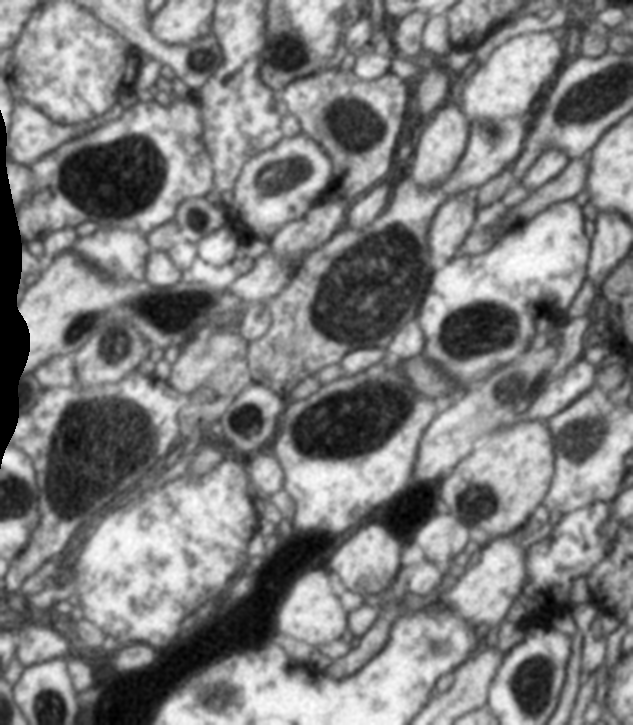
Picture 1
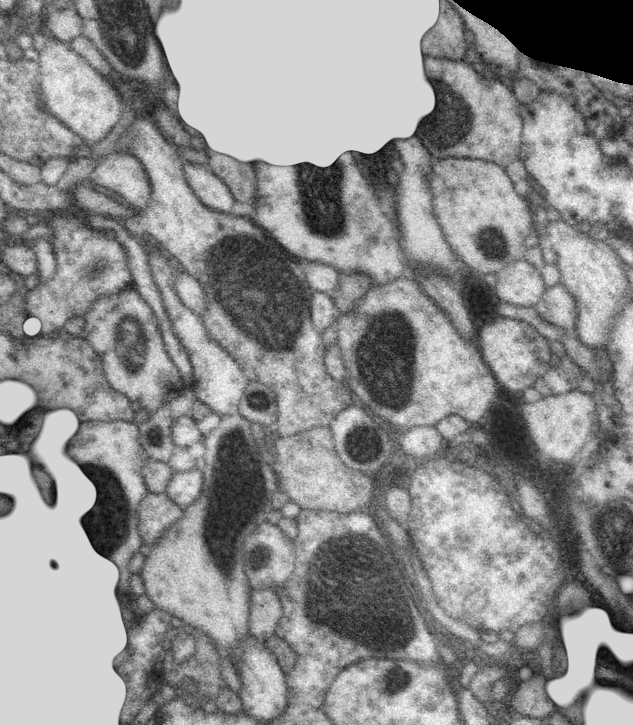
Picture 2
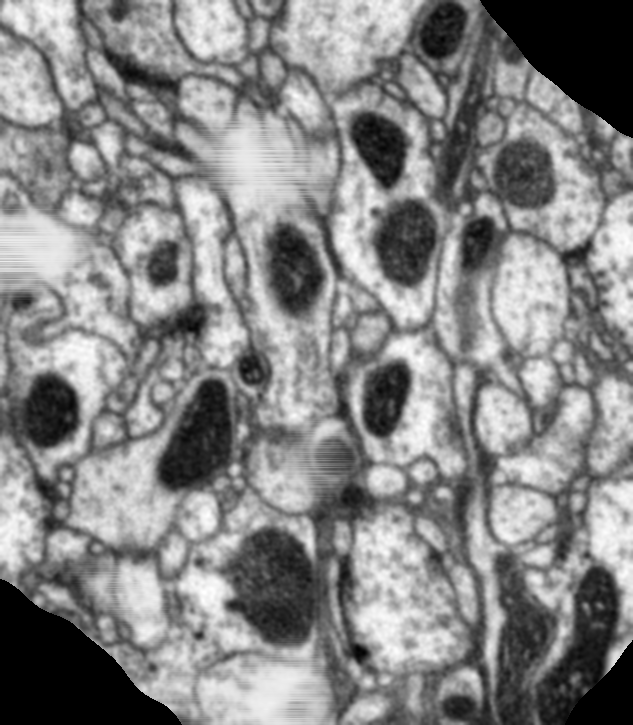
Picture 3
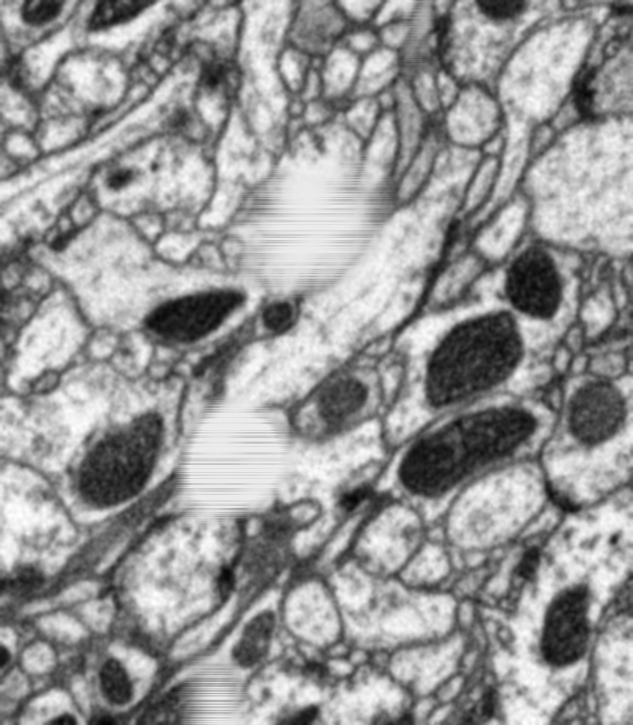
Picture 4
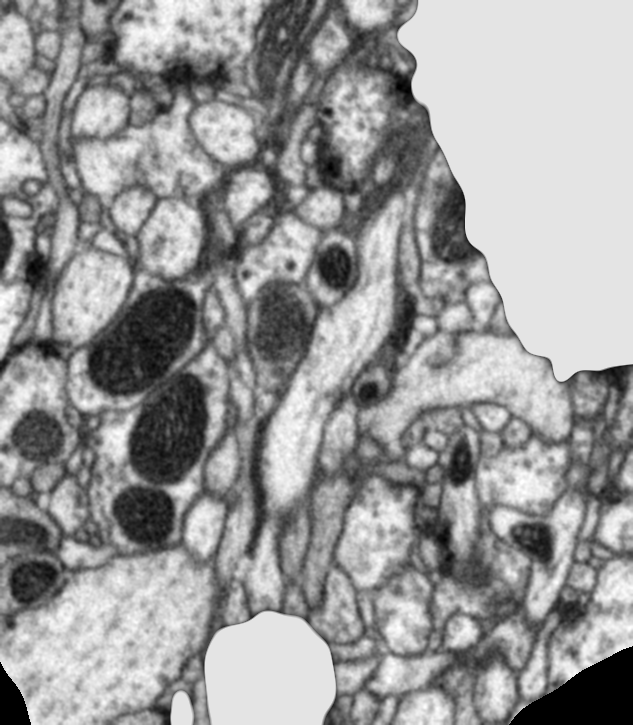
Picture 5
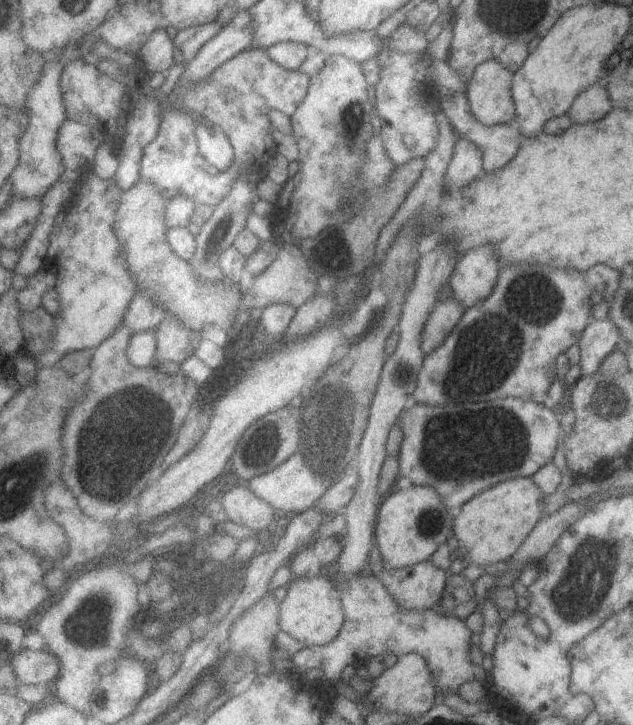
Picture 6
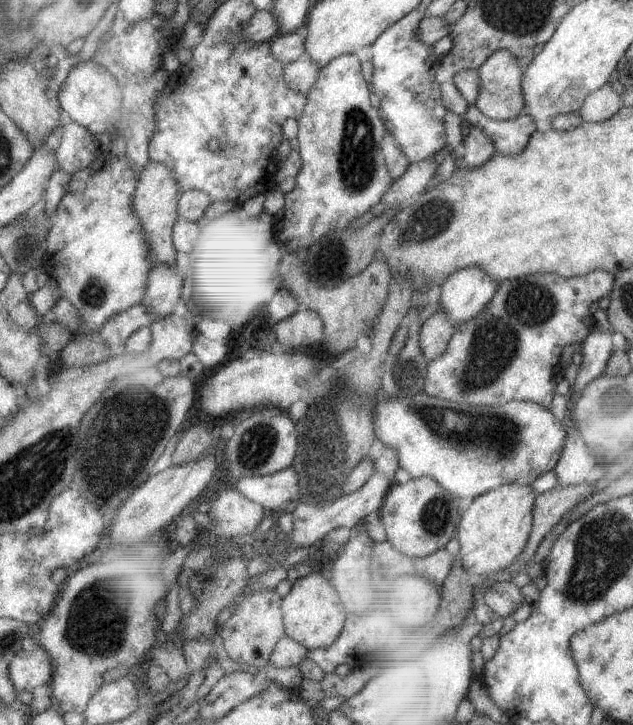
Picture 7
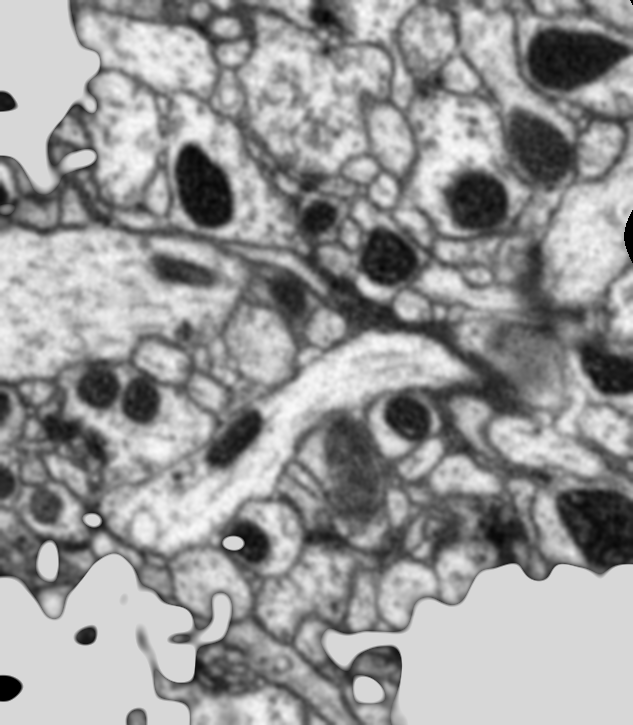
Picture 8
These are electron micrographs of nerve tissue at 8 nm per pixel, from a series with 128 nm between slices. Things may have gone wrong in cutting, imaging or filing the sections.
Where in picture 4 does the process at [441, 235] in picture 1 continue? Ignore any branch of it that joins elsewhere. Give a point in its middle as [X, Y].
[483, 178]

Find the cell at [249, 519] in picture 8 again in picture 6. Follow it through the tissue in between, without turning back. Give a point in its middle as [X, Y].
[414, 524]

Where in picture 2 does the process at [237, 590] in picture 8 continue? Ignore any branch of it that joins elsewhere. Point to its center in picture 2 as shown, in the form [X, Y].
[487, 223]

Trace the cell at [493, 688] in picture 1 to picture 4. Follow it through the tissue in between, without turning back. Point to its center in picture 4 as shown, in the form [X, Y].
[585, 563]

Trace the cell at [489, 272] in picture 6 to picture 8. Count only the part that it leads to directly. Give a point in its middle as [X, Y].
[167, 365]

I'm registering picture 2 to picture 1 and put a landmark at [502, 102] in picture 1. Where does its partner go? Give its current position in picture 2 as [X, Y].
[104, 124]

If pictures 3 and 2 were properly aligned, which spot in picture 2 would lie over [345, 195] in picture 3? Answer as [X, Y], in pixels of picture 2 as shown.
[278, 197]

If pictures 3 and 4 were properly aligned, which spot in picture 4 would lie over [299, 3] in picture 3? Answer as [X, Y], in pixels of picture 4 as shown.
[598, 138]

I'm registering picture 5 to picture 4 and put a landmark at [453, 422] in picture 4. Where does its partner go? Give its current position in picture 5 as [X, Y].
[168, 361]

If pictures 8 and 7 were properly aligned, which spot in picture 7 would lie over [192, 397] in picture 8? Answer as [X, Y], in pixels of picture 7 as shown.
[444, 352]

